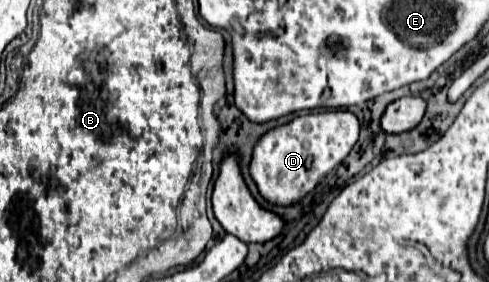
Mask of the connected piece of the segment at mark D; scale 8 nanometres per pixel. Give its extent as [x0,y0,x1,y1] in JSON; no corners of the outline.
[251,111,359,207]

